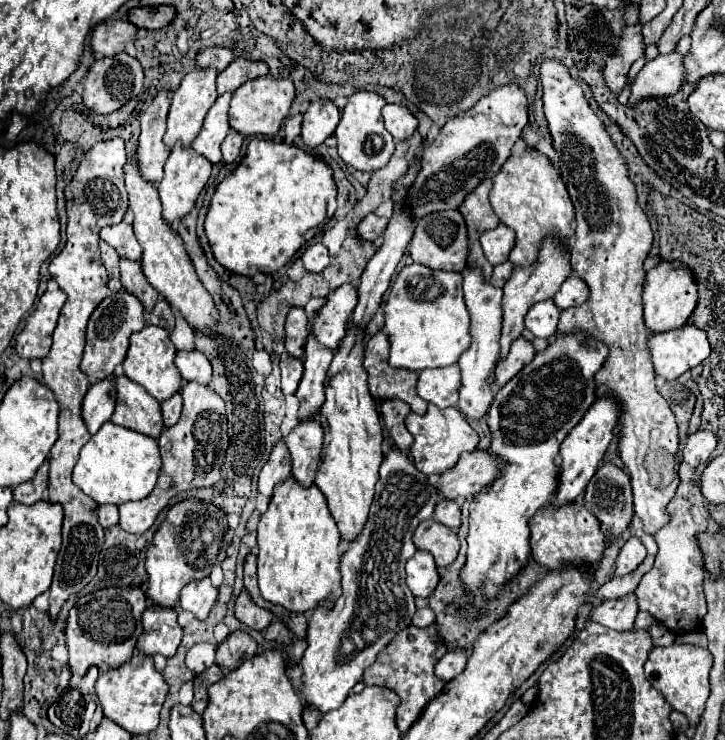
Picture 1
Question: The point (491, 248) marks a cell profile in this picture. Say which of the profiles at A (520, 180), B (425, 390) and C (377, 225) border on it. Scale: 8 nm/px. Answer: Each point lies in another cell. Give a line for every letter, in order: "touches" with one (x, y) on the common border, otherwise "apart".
A: touches (514, 234)
B: apart
C: apart

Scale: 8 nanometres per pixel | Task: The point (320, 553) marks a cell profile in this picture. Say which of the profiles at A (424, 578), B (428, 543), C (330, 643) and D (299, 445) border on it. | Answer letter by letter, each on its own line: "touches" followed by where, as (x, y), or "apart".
A: apart
B: apart
C: touches (339, 586)
D: touches (290, 467)

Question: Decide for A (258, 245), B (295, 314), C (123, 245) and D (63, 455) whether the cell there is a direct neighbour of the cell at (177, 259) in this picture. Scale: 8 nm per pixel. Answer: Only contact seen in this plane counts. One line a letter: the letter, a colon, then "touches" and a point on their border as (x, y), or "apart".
A: apart
B: apart
C: touches (138, 241)
D: touches (125, 184)

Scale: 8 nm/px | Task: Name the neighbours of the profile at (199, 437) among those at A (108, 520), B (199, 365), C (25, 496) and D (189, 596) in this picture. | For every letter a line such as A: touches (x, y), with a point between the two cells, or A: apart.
A: touches (118, 514)
B: touches (197, 382)
C: apart
D: apart

